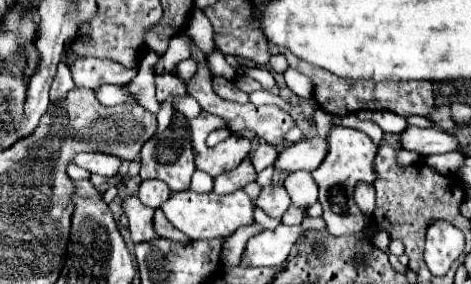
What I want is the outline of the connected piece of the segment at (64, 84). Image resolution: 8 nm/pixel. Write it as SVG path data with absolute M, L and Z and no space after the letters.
M65 55L63 61L59 63L57 67L57 75L53 79L53 85L51 85L51 101L59 101L61 97L65 97L65 93L69 93L75 85L73 85L73 79L71 79L71 73L69 73L69 67L67 67L67 61L73 61L73 57Z

